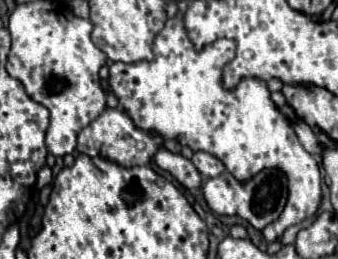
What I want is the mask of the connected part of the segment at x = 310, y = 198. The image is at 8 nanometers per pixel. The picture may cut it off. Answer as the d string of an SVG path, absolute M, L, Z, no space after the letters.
M174 17L154 37L152 51L152 61L110 65L110 89L134 125L162 139L176 139L192 151L216 155L240 183L262 169L280 169L288 179L288 201L278 221L262 229L268 243L282 237L286 227L312 217L320 205L320 167L270 99L266 81L244 77L234 89L226 89L222 83L222 69L234 59L236 43L218 39L198 51L184 23Z

